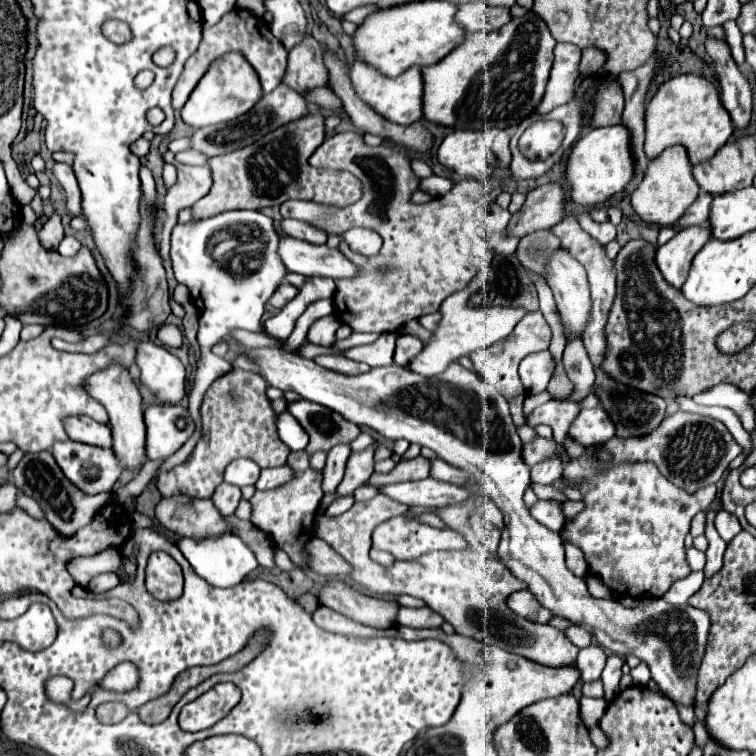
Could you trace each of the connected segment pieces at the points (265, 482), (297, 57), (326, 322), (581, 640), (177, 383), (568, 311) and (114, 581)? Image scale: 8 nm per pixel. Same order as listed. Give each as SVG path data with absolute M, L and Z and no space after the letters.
M289 464L279 466L279 468L265 468L265 470L261 470L261 476L259 476L255 488L257 490L275 490L275 488L287 484L293 476L295 476L295 472Z
M305 36L291 52L285 78L295 92L305 92L327 84L327 68L321 62L321 50L313 36Z
M329 314L327 318L319 318L319 322L311 324L307 340L317 346L331 346L335 342L335 332L337 332L337 318Z
M569 626L569 628L565 628L563 632L565 632L565 636L567 636L575 646L579 646L579 648L593 642L593 640L591 640L591 634L587 634L585 630L579 630L577 626Z
M139 342L135 364L147 388L157 392L161 402L179 402L185 396L185 366L167 348L153 342Z
M557 248L545 260L547 284L553 290L559 314L569 328L571 338L581 336L589 314L589 284L583 266L567 248Z
M106 573L98 575L89 583L88 589L93 593L102 593L111 590L120 584L120 580L114 573Z

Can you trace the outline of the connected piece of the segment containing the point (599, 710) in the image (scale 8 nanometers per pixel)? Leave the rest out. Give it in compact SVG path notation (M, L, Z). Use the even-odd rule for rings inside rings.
M581 698L581 720L587 728L593 728L599 724L599 718L603 716L603 710L607 708L605 700L597 700L597 698Z

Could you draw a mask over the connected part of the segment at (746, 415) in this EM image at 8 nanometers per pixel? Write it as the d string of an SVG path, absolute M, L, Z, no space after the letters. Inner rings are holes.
M717 384L711 386L709 390L703 390L701 394L695 394L693 400L697 404L705 404L705 406L725 406L729 410L733 410L743 428L753 434L755 432L755 424L753 424L753 406L751 406L751 394L745 394L743 390L739 390L737 386L731 384Z

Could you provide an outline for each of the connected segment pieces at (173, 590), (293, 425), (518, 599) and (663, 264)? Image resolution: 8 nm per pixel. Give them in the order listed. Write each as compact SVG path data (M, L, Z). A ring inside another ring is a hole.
M166 552L150 555L145 569L145 585L157 600L177 600L183 594L184 578L179 564Z
M289 412L277 414L277 430L279 430L279 438L291 450L305 450L305 446L307 446L307 434L299 426L299 422L295 422L295 418Z
M519 590L511 596L507 596L507 606L517 614L523 616L531 622L539 622L539 624L547 624L549 618L553 616L549 610L543 610L543 606L539 606L535 602L535 596L529 590Z
M711 226L681 228L665 246L657 248L657 266L675 288L687 280L695 254L711 240Z

